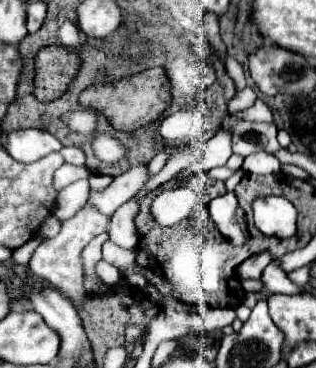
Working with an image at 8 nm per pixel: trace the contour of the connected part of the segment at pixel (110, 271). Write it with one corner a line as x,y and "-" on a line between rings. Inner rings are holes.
104,259
96,263
96,275
98,275
106,285
116,285
116,283
120,281
120,271
118,271
114,265
106,263

